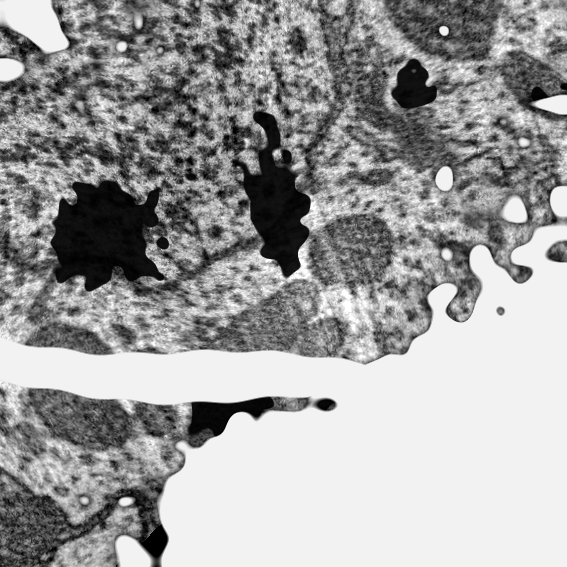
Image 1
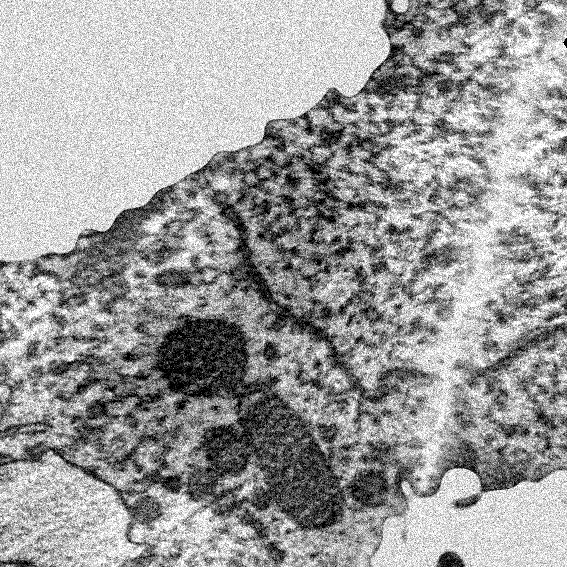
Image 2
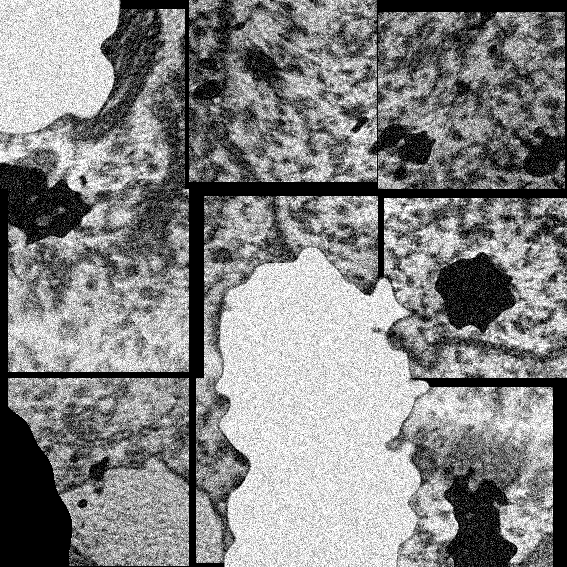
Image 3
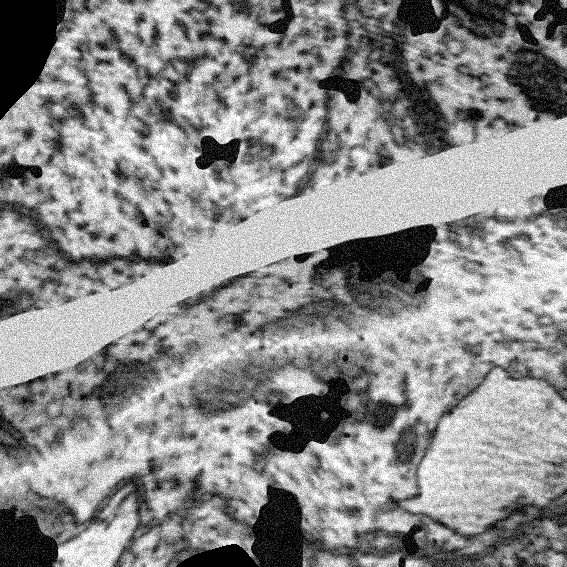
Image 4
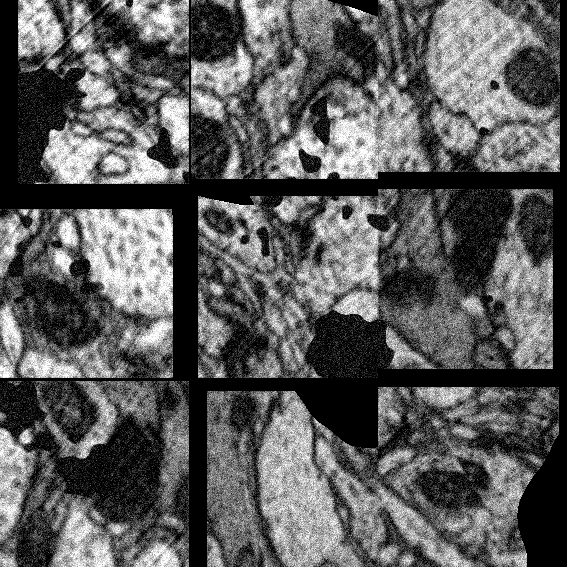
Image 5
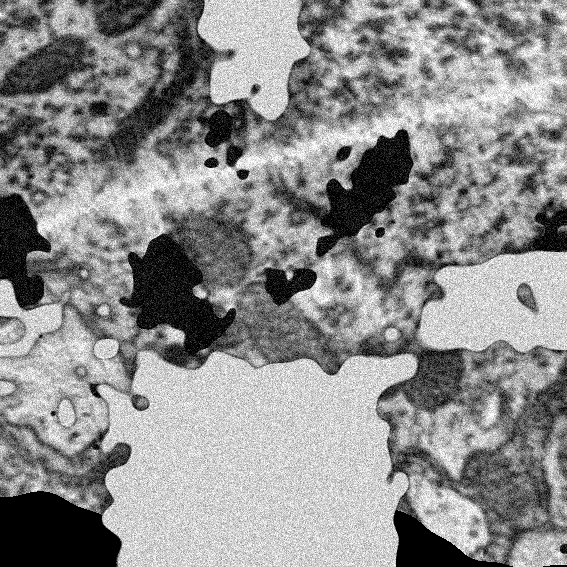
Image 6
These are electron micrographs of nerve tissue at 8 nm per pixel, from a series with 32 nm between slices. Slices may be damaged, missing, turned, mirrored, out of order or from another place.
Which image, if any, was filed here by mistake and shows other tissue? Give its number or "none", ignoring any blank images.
5

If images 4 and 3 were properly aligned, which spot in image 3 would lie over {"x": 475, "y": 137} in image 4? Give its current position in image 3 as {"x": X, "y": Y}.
{"x": 103, "y": 217}

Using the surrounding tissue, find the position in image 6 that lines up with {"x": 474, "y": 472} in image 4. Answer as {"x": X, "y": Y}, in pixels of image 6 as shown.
{"x": 81, "y": 395}

